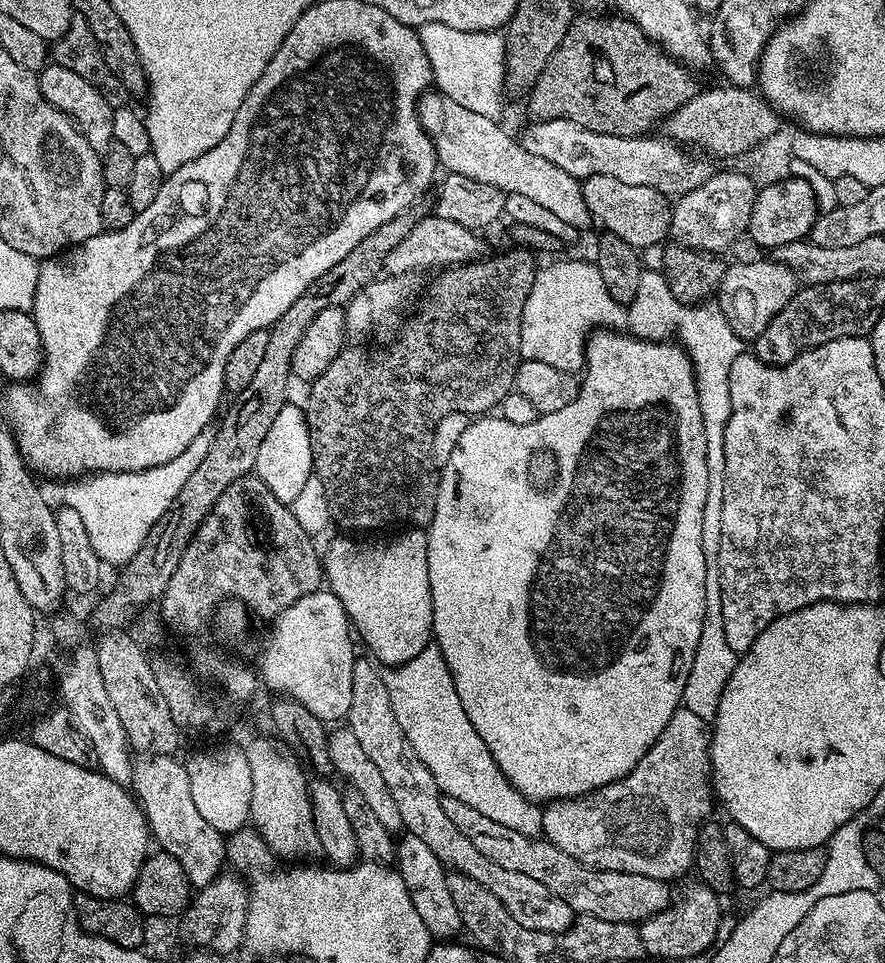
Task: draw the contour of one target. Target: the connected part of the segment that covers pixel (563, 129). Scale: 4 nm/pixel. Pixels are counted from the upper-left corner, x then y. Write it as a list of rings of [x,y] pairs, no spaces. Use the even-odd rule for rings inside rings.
[[[538,120],[529,125],[524,133],[519,133],[521,146],[530,154],[538,154],[538,158],[546,158],[546,162],[554,162],[554,166],[562,166],[562,170],[577,178],[606,174],[610,178],[618,178],[618,182],[626,182],[628,186],[650,186],[658,189],[663,196],[679,198],[702,186],[702,182],[706,182],[714,172],[706,161],[691,156],[696,154],[687,147],[675,140],[656,137],[656,134],[598,134],[569,120]]]

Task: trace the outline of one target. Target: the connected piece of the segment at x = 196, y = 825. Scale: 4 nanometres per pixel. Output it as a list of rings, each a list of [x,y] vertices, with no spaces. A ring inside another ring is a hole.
[[[144,754],[133,763],[132,784],[134,792],[148,820],[151,839],[156,840],[163,851],[168,852],[186,870],[193,889],[210,886],[225,871],[226,840],[206,819],[194,804],[190,777],[183,759],[172,754]]]

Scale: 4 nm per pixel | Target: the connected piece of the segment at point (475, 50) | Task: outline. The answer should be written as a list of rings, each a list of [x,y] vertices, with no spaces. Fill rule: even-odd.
[[[422,24],[419,29],[422,50],[430,58],[430,70],[434,84],[445,92],[454,102],[493,118],[499,117],[506,92],[506,73],[504,71],[504,37],[499,31],[467,32],[454,30],[454,26],[441,24]]]

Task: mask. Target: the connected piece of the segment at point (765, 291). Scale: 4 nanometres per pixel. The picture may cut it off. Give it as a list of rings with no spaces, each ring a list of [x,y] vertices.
[[[775,259],[748,260],[745,264],[729,263],[726,274],[718,289],[718,303],[730,330],[738,334],[745,342],[754,342],[770,326],[770,322],[794,298],[798,291],[798,277],[785,264],[776,263]]]

